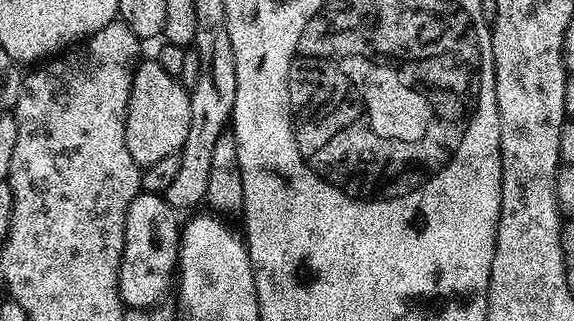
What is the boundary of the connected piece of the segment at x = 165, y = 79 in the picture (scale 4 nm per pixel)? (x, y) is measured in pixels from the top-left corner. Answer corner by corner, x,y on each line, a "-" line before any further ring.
158,61
140,62
136,66
127,106
125,145
140,168
161,161
161,157
178,155
185,145
185,137
189,137
191,97
188,88
183,88
179,82
176,76
165,73

